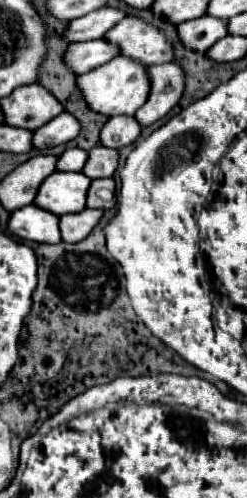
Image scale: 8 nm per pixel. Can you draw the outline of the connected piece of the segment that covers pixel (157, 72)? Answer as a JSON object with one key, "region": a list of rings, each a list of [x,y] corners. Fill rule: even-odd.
{"region":[[[165,63],[165,65],[151,65],[149,73],[149,97],[141,109],[133,115],[139,125],[147,127],[157,119],[165,117],[181,99],[185,89],[185,73],[179,65]]]}

